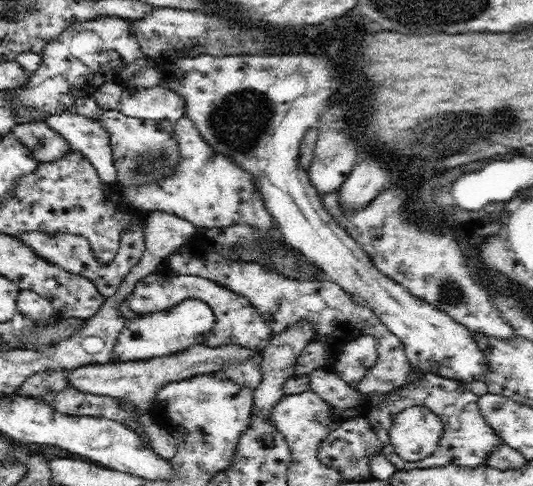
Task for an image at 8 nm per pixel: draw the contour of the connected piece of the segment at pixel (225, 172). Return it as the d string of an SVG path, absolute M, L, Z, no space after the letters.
M188 116L176 121L176 135L180 139L183 158L178 173L165 176L161 184L152 184L153 188L123 189L124 199L132 207L144 210L163 211L175 214L191 222L196 228L229 229L231 226L251 226L258 233L279 231L276 218L264 201L260 186L256 185L254 176L245 167L223 154L207 138L200 134Z

